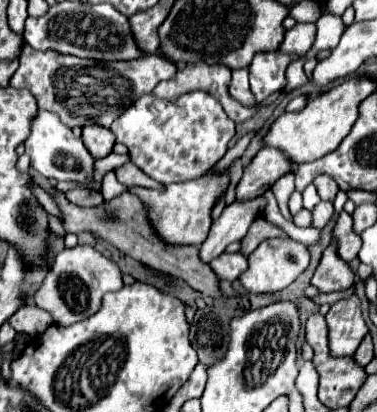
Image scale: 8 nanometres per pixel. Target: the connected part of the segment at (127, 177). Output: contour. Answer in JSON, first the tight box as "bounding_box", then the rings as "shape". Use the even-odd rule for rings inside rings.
{"bounding_box":[115,162,163,188],"shape":[[[127,162],[127,164],[119,166],[115,170],[115,176],[125,186],[143,186],[143,188],[161,188],[163,186],[163,184],[155,182],[153,178],[147,178],[147,174],[143,174],[133,162]]]}

